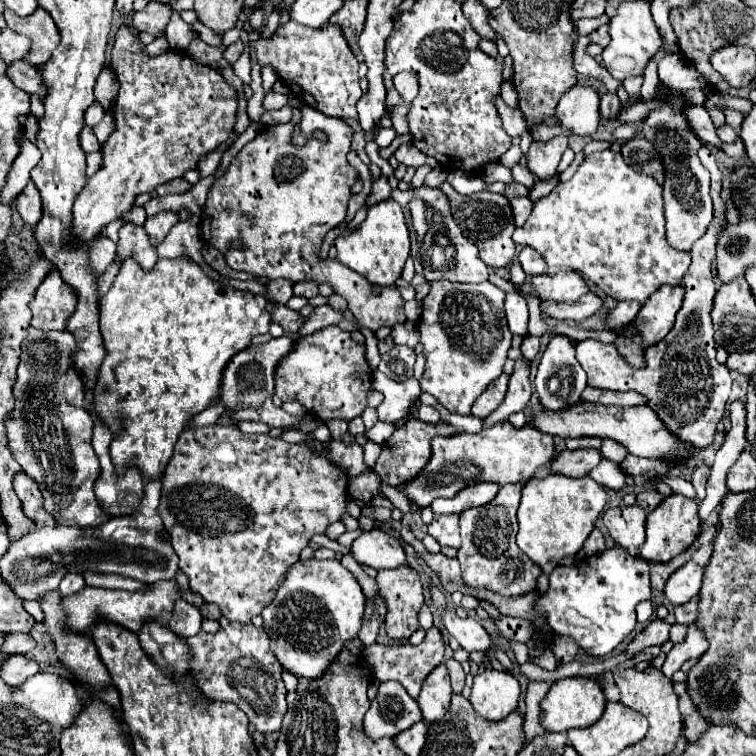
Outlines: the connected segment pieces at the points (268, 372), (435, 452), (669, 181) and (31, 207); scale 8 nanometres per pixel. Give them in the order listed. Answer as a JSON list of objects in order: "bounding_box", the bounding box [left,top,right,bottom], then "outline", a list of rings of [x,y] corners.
[{"bounding_box":[218,336,302,428],"outline":[[[280,336],[280,338],[272,338],[266,344],[250,346],[244,352],[238,352],[234,360],[230,360],[230,364],[226,366],[220,396],[218,396],[218,400],[224,400],[224,404],[230,406],[230,410],[226,412],[228,416],[232,416],[234,420],[262,420],[268,426],[280,426],[280,428],[290,428],[302,422],[302,418],[290,416],[282,408],[276,408],[272,404],[274,372],[280,360],[290,352],[290,348],[294,348],[294,338]]]},{"bounding_box":[404,422,554,506],"outline":[[[510,422],[494,424],[478,434],[456,434],[450,438],[434,438],[432,440],[432,458],[426,468],[404,486],[406,494],[420,506],[432,504],[434,498],[446,496],[452,498],[456,492],[470,484],[478,482],[528,482],[538,466],[550,462],[554,458],[554,438],[550,434],[542,434],[532,426],[514,428]]]},{"bounding_box":[642,102,712,252],"outline":[[[664,102],[660,110],[652,112],[642,126],[642,134],[656,146],[666,166],[664,182],[664,206],[666,206],[666,240],[672,248],[690,252],[692,244],[706,234],[712,220],[712,198],[710,198],[710,172],[700,164],[696,152],[702,142],[690,132],[684,114],[674,116],[672,102]]]},{"bounding_box":[16,182,42,226],"outline":[[[28,182],[28,186],[18,194],[16,210],[20,212],[20,216],[26,224],[30,224],[30,226],[38,224],[38,220],[42,216],[42,198],[40,198],[38,188],[32,182]]]}]

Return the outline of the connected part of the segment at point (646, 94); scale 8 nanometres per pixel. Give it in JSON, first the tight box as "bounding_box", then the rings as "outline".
{"bounding_box":[642,50,666,100],"outline":[[[660,50],[660,52],[658,52],[658,58],[652,60],[652,62],[648,64],[648,68],[646,68],[646,72],[644,72],[644,84],[642,84],[642,100],[650,100],[650,98],[656,96],[656,86],[660,84],[656,68],[658,68],[658,60],[664,58],[664,56],[666,56],[664,50]]]}

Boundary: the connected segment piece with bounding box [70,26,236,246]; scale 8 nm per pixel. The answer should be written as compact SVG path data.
M126 26L116 32L110 64L120 84L118 98L114 104L116 128L110 138L102 144L102 168L92 178L88 178L86 186L74 200L70 234L76 246L90 244L98 236L98 232L106 228L106 224L116 218L122 218L122 214L134 206L134 198L138 194L152 192L156 190L156 186L180 178L186 170L196 168L200 156L224 142L236 124L236 90L226 84L220 72L198 64L186 52L168 50L162 56L150 58L142 54L142 46L138 44L136 34L138 32L134 28Z

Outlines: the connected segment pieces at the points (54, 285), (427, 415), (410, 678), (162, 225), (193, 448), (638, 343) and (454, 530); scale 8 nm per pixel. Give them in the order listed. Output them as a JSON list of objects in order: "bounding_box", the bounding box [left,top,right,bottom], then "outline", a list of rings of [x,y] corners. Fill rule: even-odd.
[{"bounding_box":[30,268,78,332],"outline":[[[52,268],[30,302],[32,326],[44,332],[64,330],[68,318],[76,310],[76,298],[78,294],[74,294],[74,290],[62,280],[58,268]]]},{"bounding_box":[418,404,440,422],"outline":[[[420,404],[418,406],[418,418],[424,420],[424,422],[438,422],[440,420],[440,412],[434,408],[434,406],[428,406],[428,404]]]},{"bounding_box":[364,628,444,698],"outline":[[[430,628],[426,632],[426,638],[422,644],[412,646],[410,642],[404,644],[394,644],[394,646],[382,646],[382,644],[372,644],[370,648],[364,648],[364,658],[368,666],[372,668],[374,676],[384,682],[384,680],[398,680],[406,692],[416,698],[420,692],[420,686],[424,678],[444,660],[444,640],[436,628]]]},{"bounding_box":[144,212,178,246],"outline":[[[162,212],[156,216],[148,216],[144,222],[144,228],[146,228],[146,234],[150,236],[150,244],[158,246],[176,222],[178,222],[178,216],[174,212]]]},{"bounding_box":[158,424,348,622],"outline":[[[212,424],[204,428],[186,426],[178,442],[174,444],[174,454],[162,476],[162,498],[160,498],[158,512],[164,520],[164,528],[168,532],[170,544],[180,558],[180,570],[188,576],[190,590],[198,592],[206,602],[218,604],[224,618],[250,622],[254,616],[258,616],[266,608],[266,604],[270,604],[270,600],[274,600],[274,592],[278,592],[278,584],[282,584],[282,576],[286,576],[288,568],[294,562],[298,562],[298,556],[302,548],[308,546],[310,538],[318,532],[322,534],[328,524],[340,520],[340,516],[346,512],[346,502],[348,502],[346,484],[348,484],[348,476],[336,464],[332,464],[326,456],[316,454],[306,444],[290,444],[290,442],[284,442],[282,438],[272,438],[268,434],[242,434],[236,424]]]},{"bounding_box":[614,286,684,368],"outline":[[[662,286],[658,292],[654,292],[640,308],[636,320],[632,320],[632,326],[628,326],[626,332],[618,334],[614,340],[614,346],[620,350],[620,356],[632,366],[632,368],[644,368],[644,350],[648,346],[658,344],[674,326],[676,312],[682,306],[684,298],[684,288],[682,286]]]},{"bounding_box":[428,514,460,548],"outline":[[[436,514],[434,522],[428,526],[428,534],[440,546],[460,548],[460,528],[458,528],[458,514]]]}]

